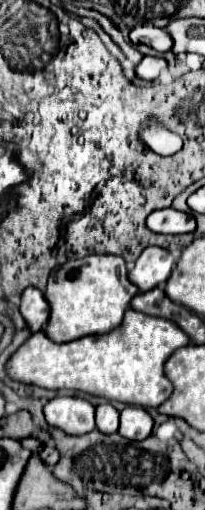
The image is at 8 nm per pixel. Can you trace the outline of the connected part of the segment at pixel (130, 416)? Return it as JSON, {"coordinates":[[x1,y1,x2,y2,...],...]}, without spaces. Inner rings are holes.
{"coordinates":[[127,406,121,412,121,426,119,426,119,434,123,434,123,438,127,440,143,440,151,434,153,430,153,418,137,406]]}

